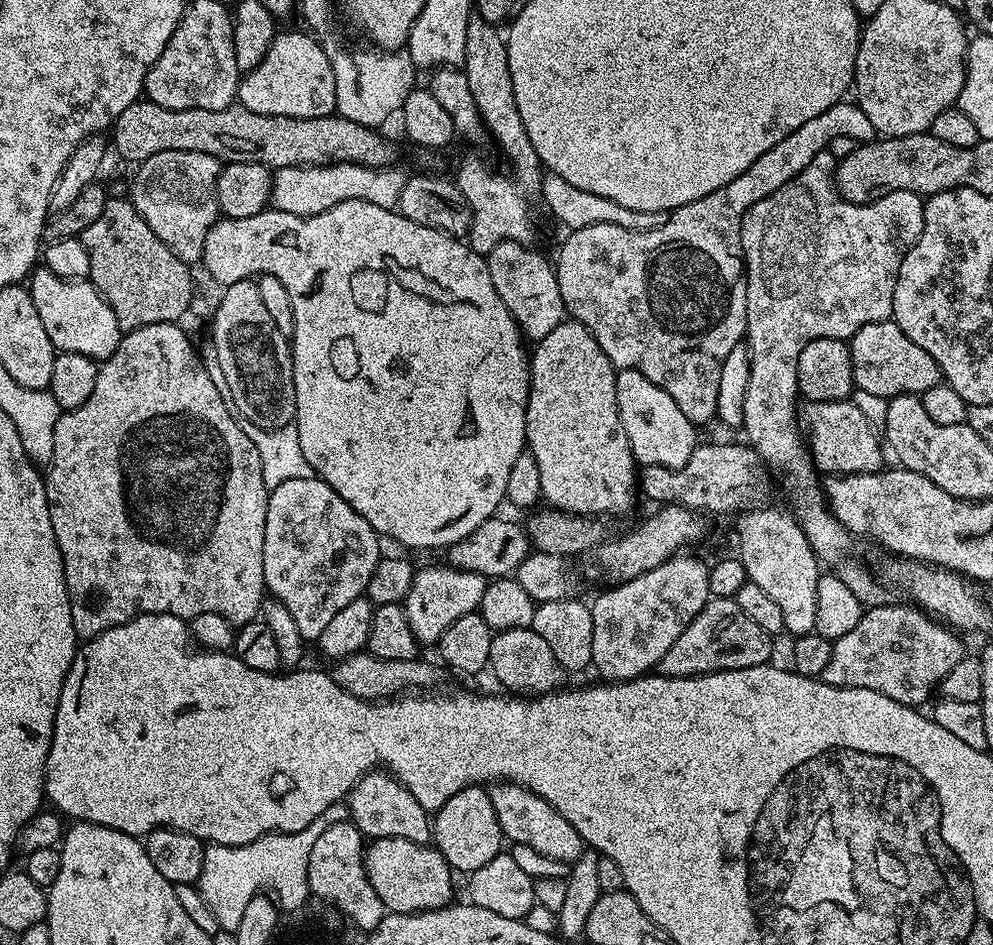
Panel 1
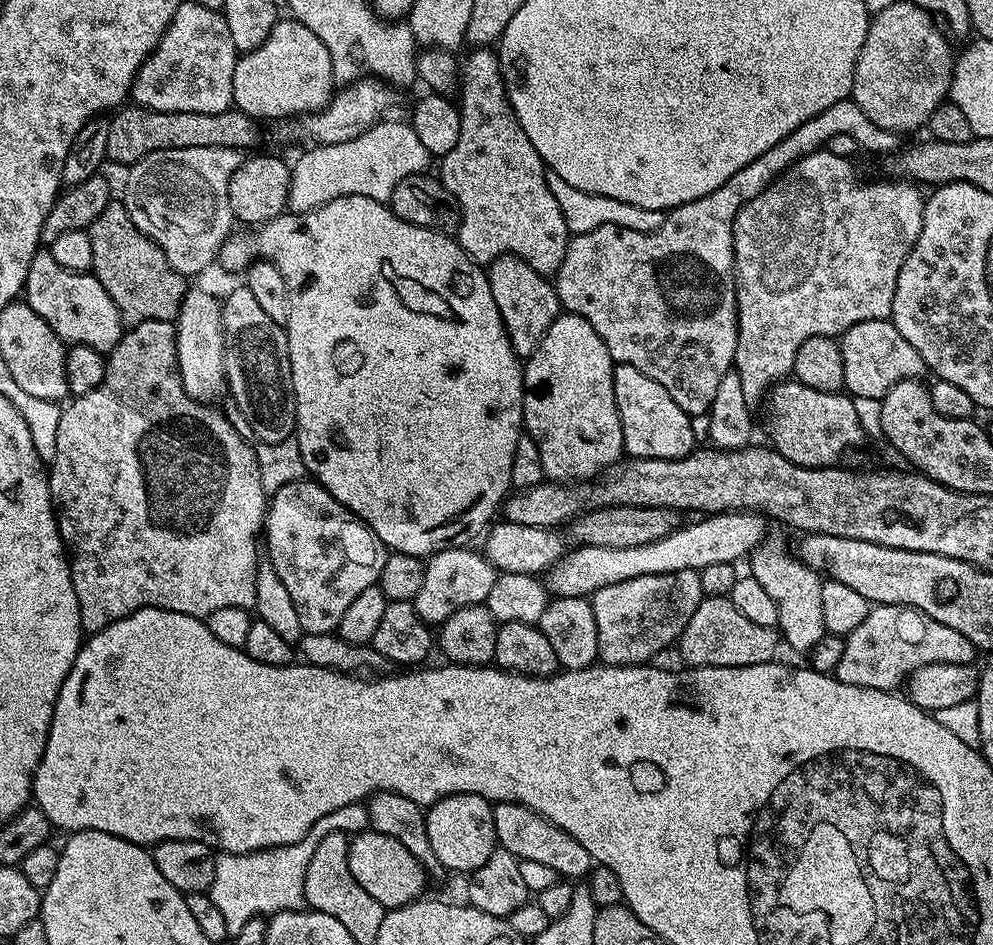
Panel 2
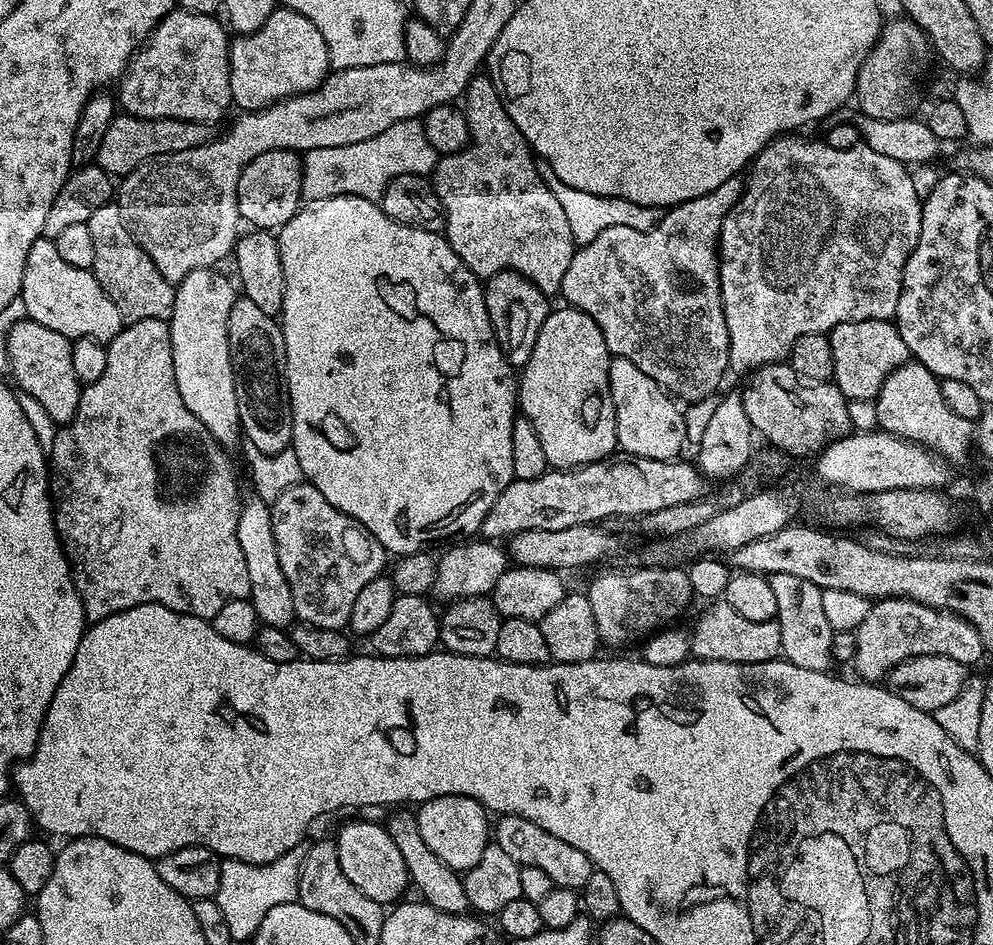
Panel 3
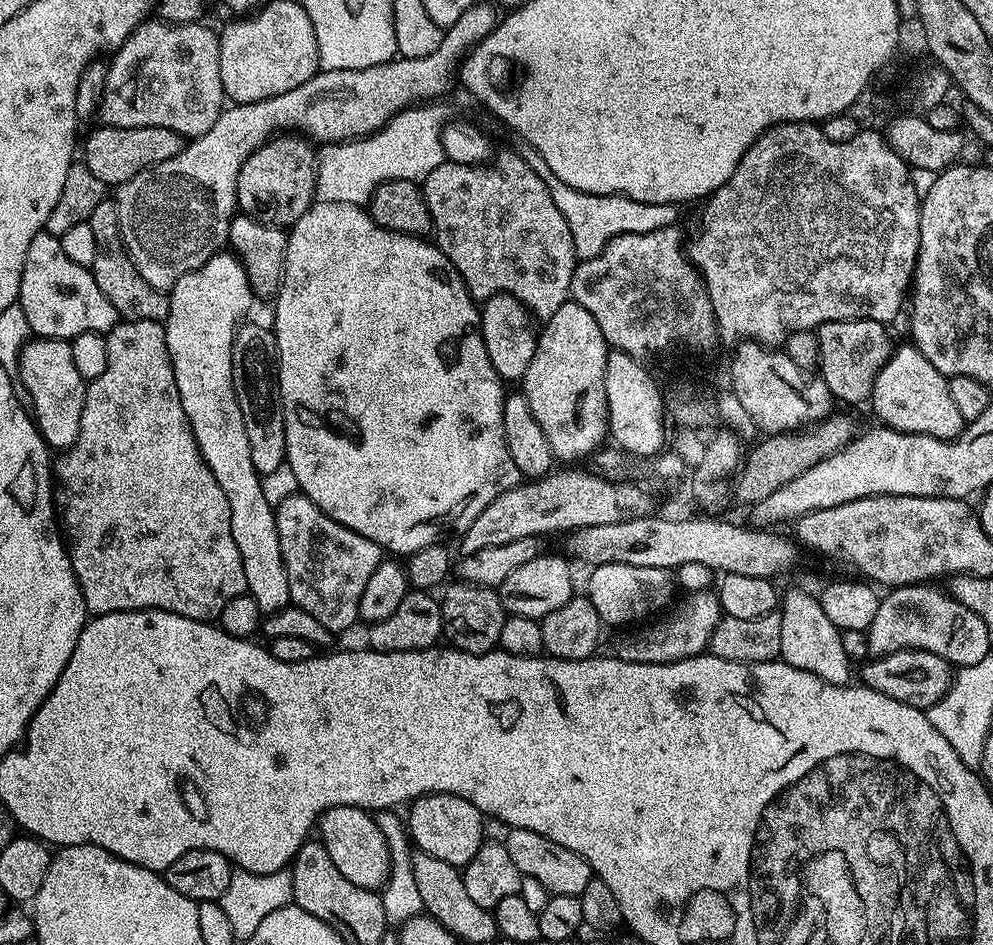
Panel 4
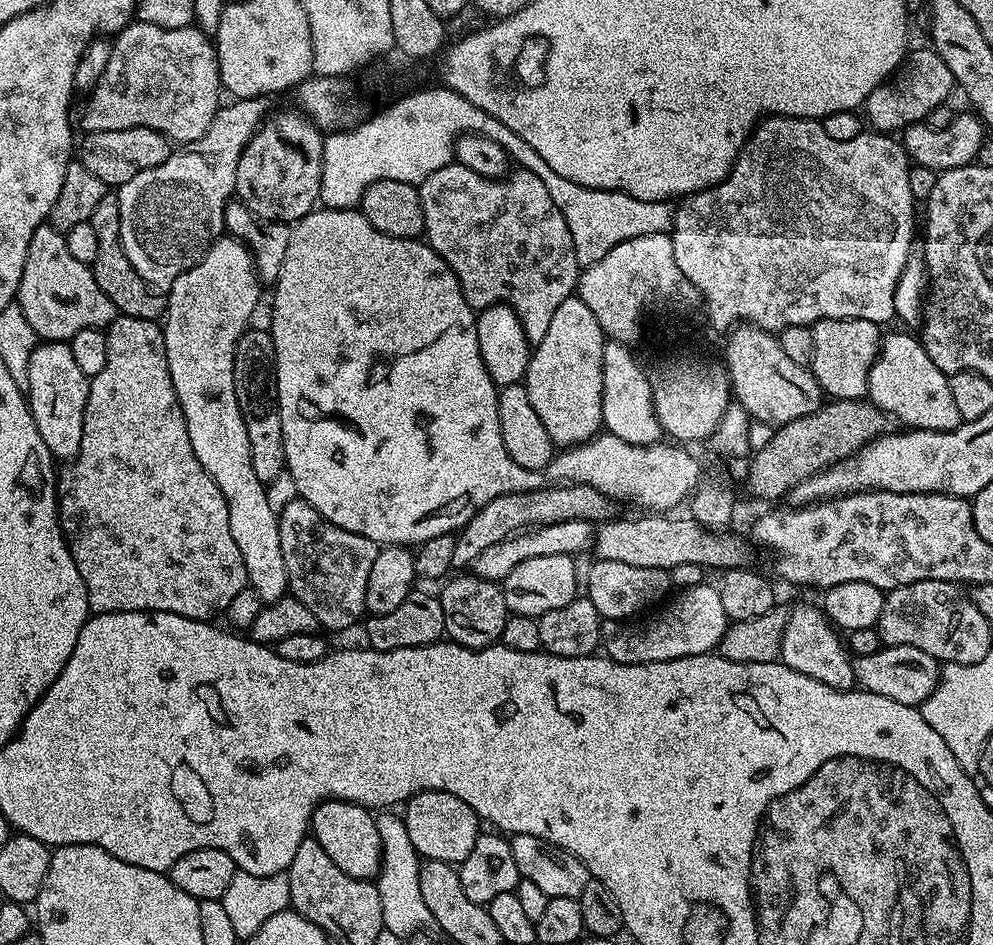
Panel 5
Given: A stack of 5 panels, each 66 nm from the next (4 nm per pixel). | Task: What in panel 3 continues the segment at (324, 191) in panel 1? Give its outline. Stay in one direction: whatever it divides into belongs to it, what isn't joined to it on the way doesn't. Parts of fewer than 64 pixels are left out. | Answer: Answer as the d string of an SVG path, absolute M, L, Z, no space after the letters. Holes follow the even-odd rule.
M403 120L366 142L354 142L350 146L326 146L303 153L302 178L305 189L354 190L355 195L367 200L379 201L386 186L402 174L427 177L435 172L438 153L430 146L420 120Z

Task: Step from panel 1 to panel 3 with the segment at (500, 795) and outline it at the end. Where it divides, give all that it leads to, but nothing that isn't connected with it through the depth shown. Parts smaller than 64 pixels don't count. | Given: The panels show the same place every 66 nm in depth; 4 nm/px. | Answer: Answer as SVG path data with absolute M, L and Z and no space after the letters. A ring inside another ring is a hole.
M504 814L500 820L494 824L494 843L502 846L510 858L521 868L535 866L538 870L543 870L551 878L553 885L557 888L574 888L582 890L586 882L590 882L590 874L594 871L594 866L582 850L577 850L575 846L570 846L570 842L562 842L562 838L554 838L554 834L542 830L530 818Z

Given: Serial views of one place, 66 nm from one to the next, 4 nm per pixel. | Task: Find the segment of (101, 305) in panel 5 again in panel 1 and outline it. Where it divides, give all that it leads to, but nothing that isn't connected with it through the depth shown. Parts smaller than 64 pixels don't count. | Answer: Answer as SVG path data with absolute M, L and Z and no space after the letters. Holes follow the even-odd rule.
M43 266L31 273L31 280L34 310L38 310L38 318L42 318L42 326L57 352L82 354L91 360L103 362L114 354L114 350L118 350L122 333L114 318L114 310L110 310L91 280L63 280Z

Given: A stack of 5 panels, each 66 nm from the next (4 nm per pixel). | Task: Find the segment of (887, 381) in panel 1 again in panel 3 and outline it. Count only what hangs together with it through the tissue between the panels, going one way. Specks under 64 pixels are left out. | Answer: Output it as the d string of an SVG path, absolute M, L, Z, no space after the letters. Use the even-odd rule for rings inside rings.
M856 320L842 322L827 333L830 354L834 354L832 380L849 401L875 401L882 390L882 382L894 374L902 365L909 363L910 353L902 334L892 320Z

